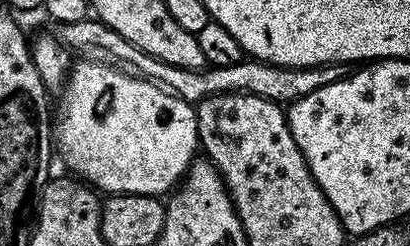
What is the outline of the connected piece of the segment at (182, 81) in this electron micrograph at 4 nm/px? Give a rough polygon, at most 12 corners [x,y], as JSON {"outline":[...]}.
{"outline":[[93,17],[64,24],[74,52],[98,51],[194,105],[232,91],[288,105],[344,79],[339,63],[280,67],[252,57],[179,69]]}

